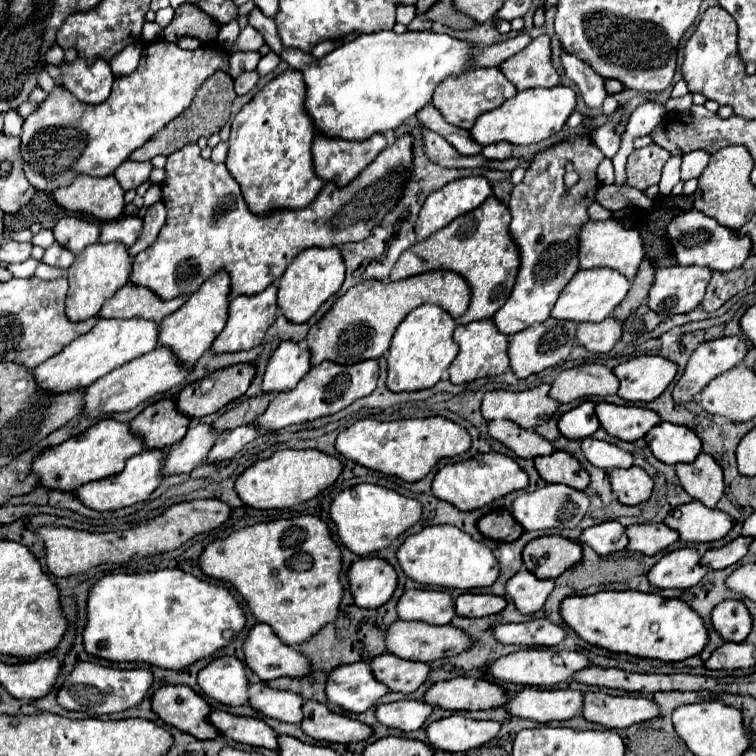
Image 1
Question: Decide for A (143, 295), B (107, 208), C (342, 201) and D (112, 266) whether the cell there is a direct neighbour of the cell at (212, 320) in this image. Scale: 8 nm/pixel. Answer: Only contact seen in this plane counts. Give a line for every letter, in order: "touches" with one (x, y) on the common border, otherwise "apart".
A: touches (175, 310)
B: apart
C: touches (212, 275)
D: apart

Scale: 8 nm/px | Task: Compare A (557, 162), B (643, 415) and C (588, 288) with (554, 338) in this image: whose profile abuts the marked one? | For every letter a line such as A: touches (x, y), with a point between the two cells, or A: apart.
A: touches (529, 326)
B: apart
C: touches (564, 319)

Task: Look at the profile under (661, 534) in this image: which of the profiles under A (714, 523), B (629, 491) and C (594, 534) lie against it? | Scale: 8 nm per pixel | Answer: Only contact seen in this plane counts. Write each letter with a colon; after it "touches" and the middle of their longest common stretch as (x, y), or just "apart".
A: touches (671, 529)
B: apart
C: touches (626, 538)

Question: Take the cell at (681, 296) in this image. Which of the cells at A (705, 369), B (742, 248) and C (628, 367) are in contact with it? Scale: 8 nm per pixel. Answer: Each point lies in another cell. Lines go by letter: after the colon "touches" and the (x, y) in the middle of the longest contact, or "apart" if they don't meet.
A: apart
B: touches (697, 265)
C: apart

